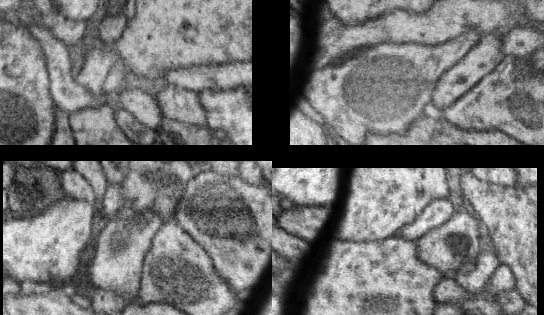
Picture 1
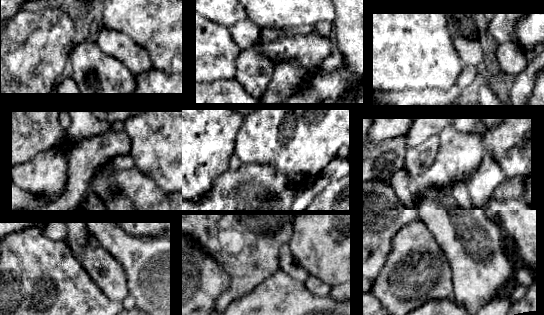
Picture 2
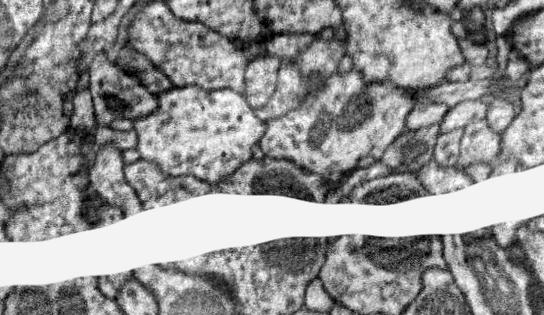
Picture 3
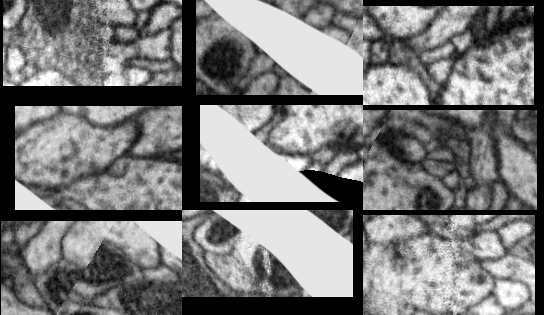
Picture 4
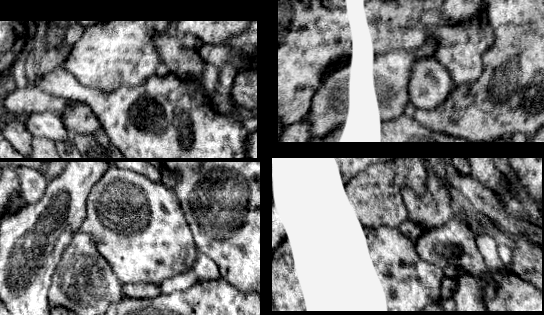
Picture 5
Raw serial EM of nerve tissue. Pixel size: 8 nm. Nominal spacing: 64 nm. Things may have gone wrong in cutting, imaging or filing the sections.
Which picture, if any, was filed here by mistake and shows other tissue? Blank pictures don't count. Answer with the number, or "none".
4

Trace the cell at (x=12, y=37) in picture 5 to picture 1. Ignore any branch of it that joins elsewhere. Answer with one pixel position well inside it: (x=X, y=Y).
(x=42, y=0)

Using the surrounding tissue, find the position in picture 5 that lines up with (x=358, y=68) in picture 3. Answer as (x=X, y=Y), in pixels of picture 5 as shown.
(x=155, y=78)

